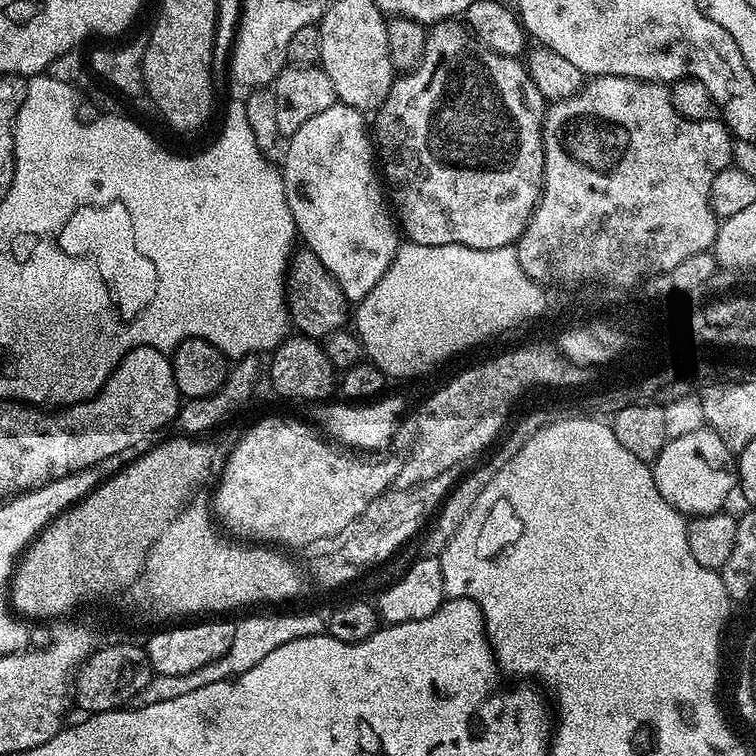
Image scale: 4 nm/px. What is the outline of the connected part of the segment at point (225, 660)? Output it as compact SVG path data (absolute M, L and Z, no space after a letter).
M288 612L285 616L248 616L236 624L234 642L230 642L230 650L226 650L222 658L214 658L214 662L206 662L206 666L190 670L190 674L153 674L150 682L140 688L134 698L135 703L140 706L154 706L158 702L174 702L174 698L194 694L194 690L202 690L202 686L231 680L254 670L254 666L258 666L258 662L262 662L266 654L278 650L278 646L286 646L286 642L294 642L298 638L321 635L325 628L325 617L316 612Z

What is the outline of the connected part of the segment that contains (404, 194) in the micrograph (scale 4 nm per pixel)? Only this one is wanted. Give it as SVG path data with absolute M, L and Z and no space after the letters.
M459 19L441 20L439 24L431 25L427 29L427 34L426 46L418 66L411 72L397 75L393 79L390 94L386 94L386 98L374 112L374 117L376 116L374 144L378 149L378 164L382 169L383 179L387 181L386 188L394 205L395 219L403 235L405 232L408 235L405 237L411 243L422 246L461 244L474 250L494 250L515 245L526 230L534 210L540 205L540 195L544 189L544 113L546 111L544 95L528 77L528 69L523 59L503 56L485 48Z

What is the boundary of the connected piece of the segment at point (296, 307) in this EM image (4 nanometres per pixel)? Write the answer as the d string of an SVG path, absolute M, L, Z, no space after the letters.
M300 246L293 251L286 268L286 303L291 327L299 335L313 338L327 338L333 332L341 331L348 320L348 300L344 297L345 289L334 277L328 275L320 259L307 246Z

